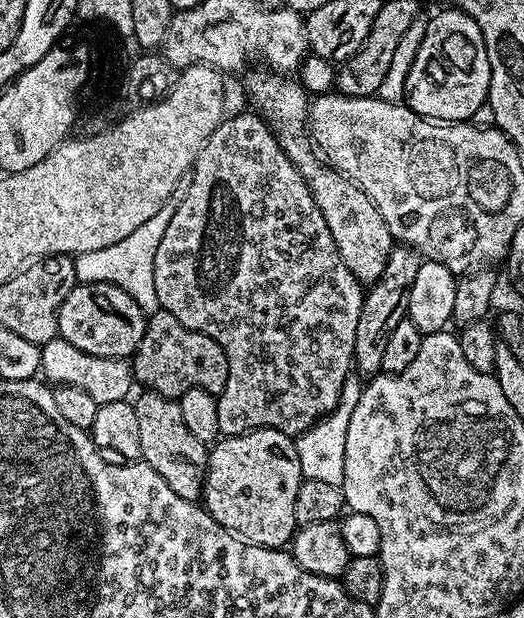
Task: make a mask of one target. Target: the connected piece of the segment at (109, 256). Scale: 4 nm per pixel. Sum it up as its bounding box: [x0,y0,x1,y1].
[74,181,187,315]

